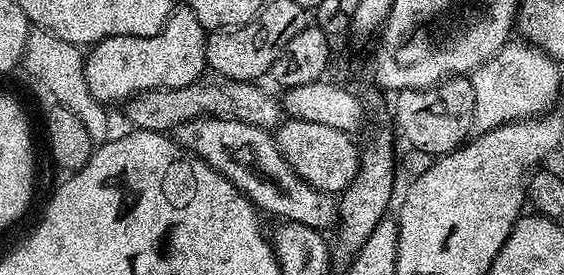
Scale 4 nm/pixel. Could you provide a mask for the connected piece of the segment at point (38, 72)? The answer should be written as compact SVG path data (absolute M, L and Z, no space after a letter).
M45 30L31 31L26 52L22 56L21 67L34 80L39 80L63 108L72 110L80 122L84 122L84 130L95 142L105 142L111 139L110 120L106 117L107 109L99 104L98 99L88 90L88 78L86 77L86 57L83 49L77 44L70 44L59 36Z

